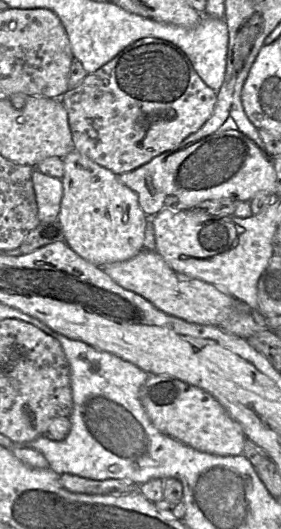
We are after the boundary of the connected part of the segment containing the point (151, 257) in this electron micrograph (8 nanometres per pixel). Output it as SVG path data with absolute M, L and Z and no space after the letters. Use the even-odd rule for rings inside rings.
M143 249L129 260L101 268L124 289L139 294L163 313L189 323L219 327L230 316L237 300L212 284L175 272L156 251Z

